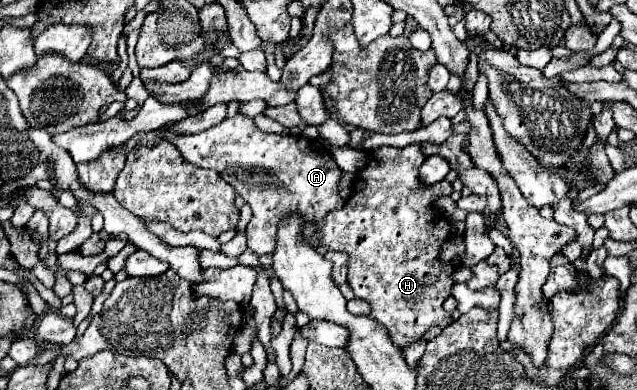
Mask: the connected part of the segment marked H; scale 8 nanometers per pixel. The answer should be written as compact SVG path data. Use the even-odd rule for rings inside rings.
M407 145L407 147L403 147L403 149L397 149L397 147L379 147L379 149L375 149L373 153L367 155L367 167L359 171L355 191L353 191L353 195L345 201L345 205L343 205L341 209L337 209L337 211L331 211L327 217L323 217L323 219L319 219L319 221L315 223L317 233L319 233L319 241L321 241L323 247L333 249L333 251L345 251L345 253L349 255L349 265L347 265L347 267L349 267L349 277L347 277L347 283L349 283L351 289L355 291L355 297L361 297L361 299L365 299L365 301L371 305L369 317L377 319L377 321L389 331L389 337L393 339L393 343L395 343L397 347L405 347L405 345L409 345L409 343L419 341L421 335L423 335L431 325L447 327L447 325L451 323L449 313L445 313L441 305L443 305L443 301L449 297L449 287L453 285L451 273L453 273L455 267L453 267L453 265L443 265L443 263L439 263L439 259L437 259L437 253L439 253L439 249L441 249L441 243L449 237L449 221L447 221L445 217L441 217L441 215L435 211L433 199L435 199L435 197L449 196L453 192L453 187L452 184L445 179L431 186L421 185L421 181L419 181L419 165L421 165L421 163L423 163L423 157L421 157L421 151L417 151L417 145Z

